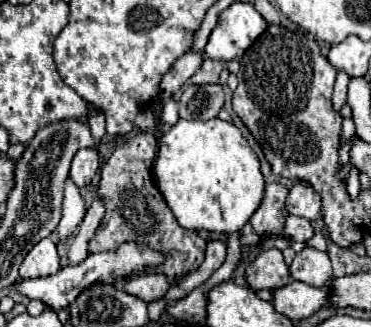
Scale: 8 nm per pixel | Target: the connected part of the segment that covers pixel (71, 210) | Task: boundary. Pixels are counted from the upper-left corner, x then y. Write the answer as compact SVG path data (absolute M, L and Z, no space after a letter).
M67 179L65 181L65 199L63 199L63 217L61 217L59 227L55 231L57 237L65 239L67 235L71 235L83 217L85 217L83 197L79 195L77 185L71 179Z

